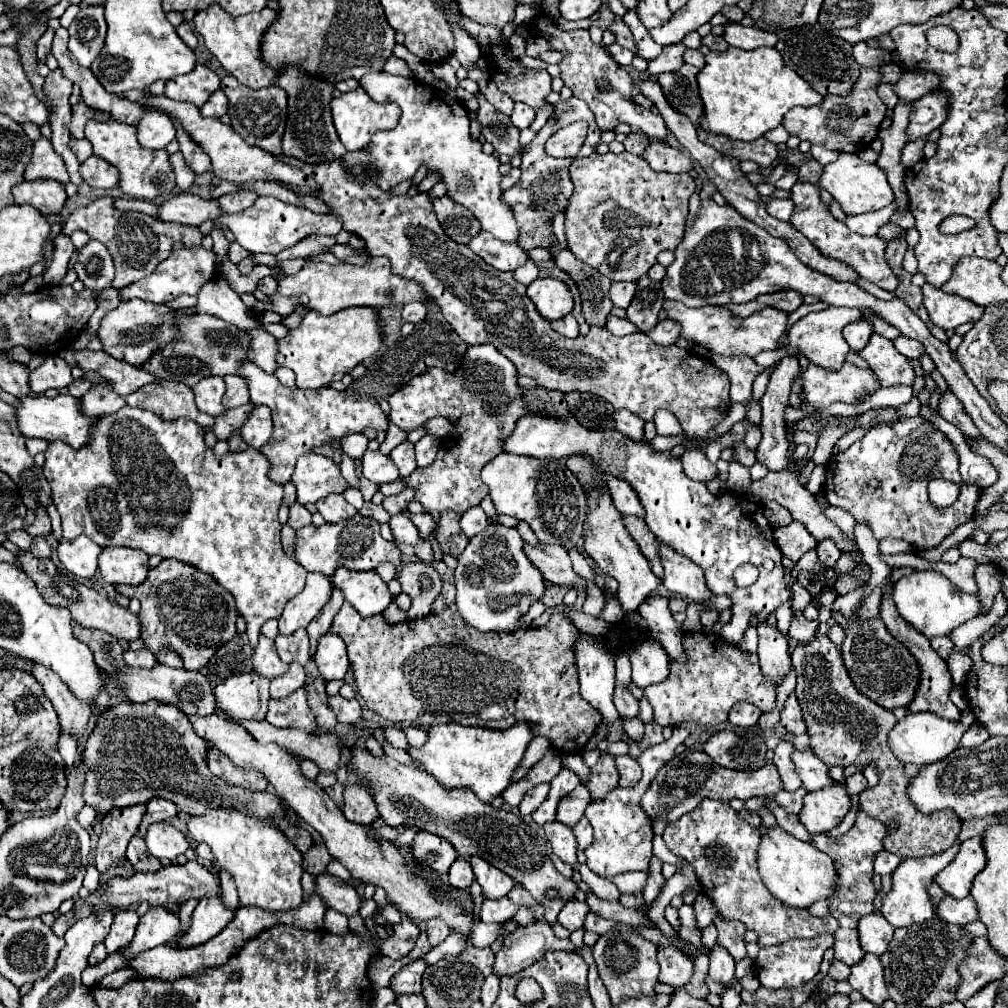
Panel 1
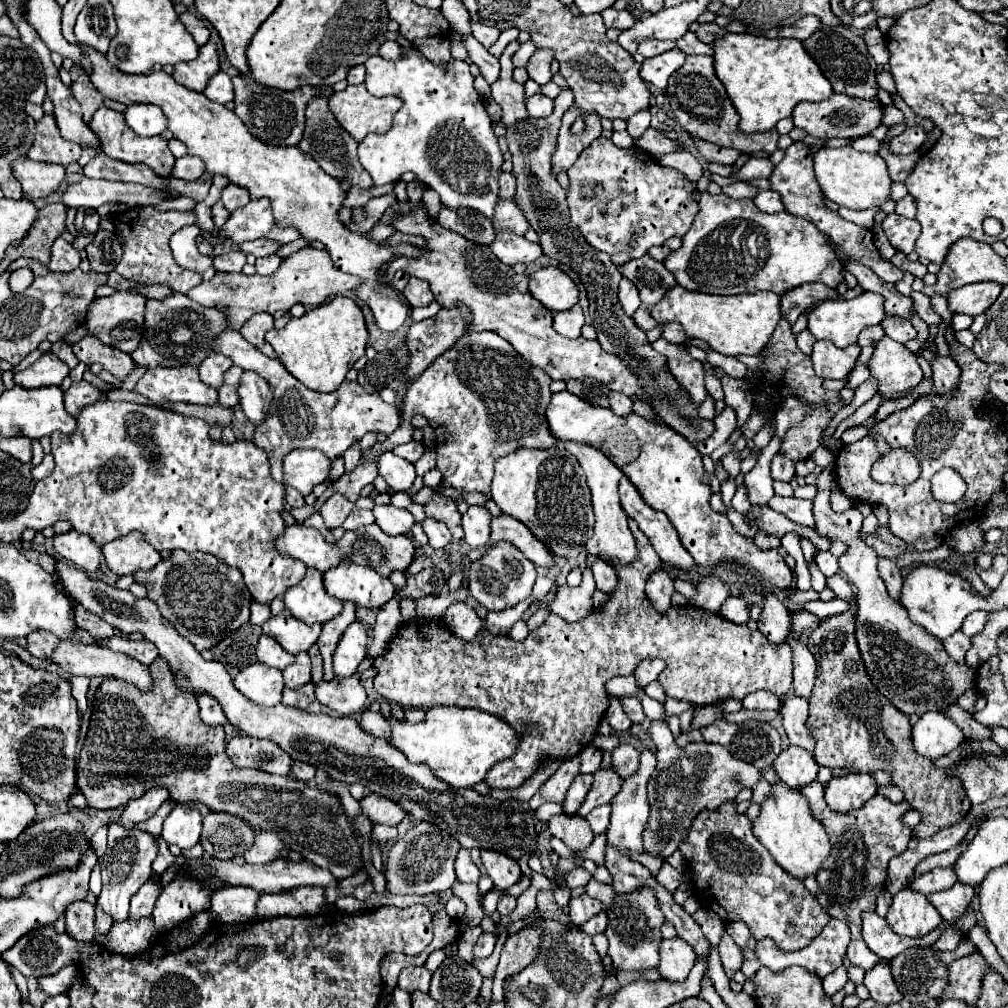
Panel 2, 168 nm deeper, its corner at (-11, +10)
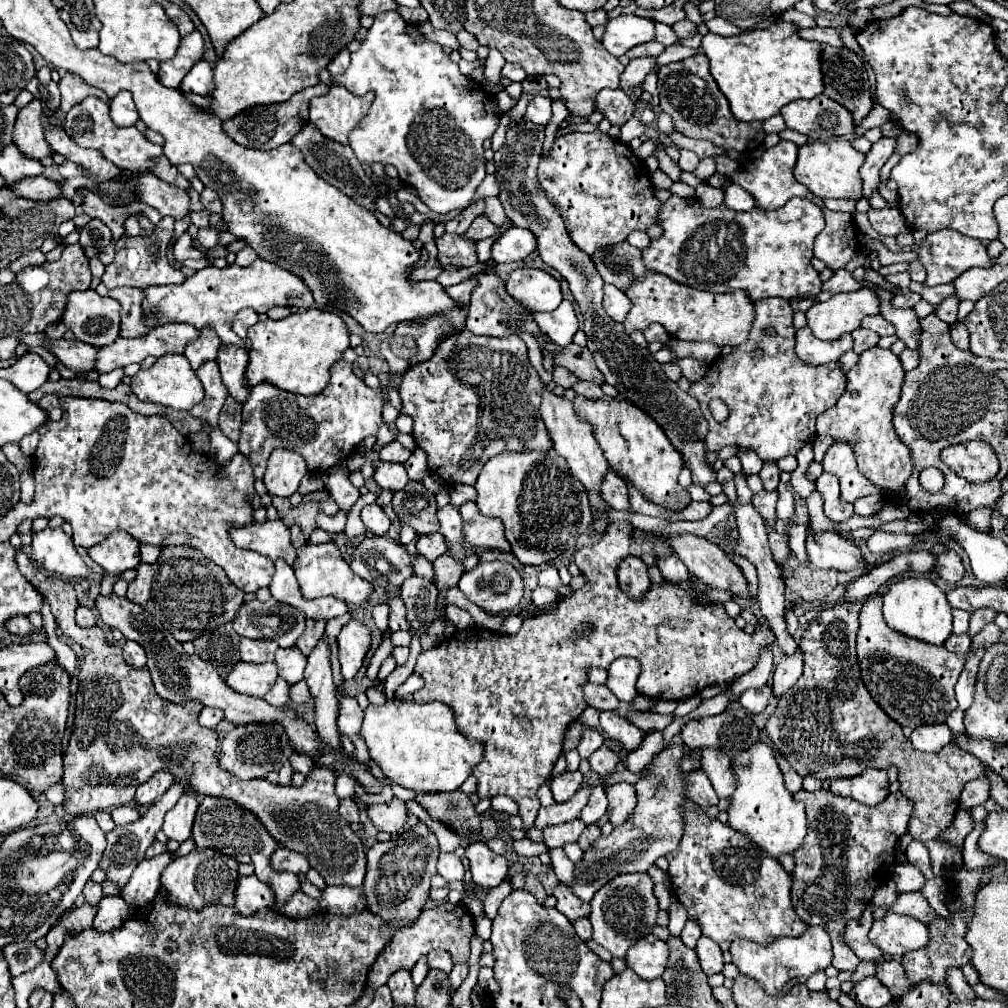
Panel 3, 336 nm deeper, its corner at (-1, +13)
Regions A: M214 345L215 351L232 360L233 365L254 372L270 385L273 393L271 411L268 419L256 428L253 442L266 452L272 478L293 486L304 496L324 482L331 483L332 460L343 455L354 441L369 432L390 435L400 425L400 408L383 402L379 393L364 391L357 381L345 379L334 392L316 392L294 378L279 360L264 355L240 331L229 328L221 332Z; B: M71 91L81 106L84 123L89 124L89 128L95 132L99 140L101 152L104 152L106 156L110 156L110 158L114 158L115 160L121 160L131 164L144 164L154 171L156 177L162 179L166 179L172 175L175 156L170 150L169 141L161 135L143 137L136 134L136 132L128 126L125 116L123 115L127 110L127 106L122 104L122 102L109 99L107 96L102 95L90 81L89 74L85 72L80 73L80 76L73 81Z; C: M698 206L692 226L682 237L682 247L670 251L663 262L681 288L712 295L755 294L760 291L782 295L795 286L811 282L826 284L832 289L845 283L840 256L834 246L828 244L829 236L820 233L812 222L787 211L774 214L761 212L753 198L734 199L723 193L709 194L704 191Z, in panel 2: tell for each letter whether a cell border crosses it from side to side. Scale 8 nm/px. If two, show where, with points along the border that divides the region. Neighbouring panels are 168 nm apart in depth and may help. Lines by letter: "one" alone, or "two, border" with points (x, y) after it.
A: two, border (331, 460), (321, 450), (316, 448), (293, 449), (282, 460), (284, 481)
B: two, border (122, 113), (102, 106), (92, 115), (90, 124)
C: one

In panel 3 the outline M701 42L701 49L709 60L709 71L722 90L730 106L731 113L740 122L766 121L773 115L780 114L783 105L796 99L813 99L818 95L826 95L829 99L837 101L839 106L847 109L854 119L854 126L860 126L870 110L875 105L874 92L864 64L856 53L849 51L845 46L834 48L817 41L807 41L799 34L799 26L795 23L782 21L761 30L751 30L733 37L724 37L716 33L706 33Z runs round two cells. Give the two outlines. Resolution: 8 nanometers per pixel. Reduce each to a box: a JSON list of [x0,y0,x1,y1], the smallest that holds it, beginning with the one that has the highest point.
[[701,21,824,122],[821,45,875,126]]

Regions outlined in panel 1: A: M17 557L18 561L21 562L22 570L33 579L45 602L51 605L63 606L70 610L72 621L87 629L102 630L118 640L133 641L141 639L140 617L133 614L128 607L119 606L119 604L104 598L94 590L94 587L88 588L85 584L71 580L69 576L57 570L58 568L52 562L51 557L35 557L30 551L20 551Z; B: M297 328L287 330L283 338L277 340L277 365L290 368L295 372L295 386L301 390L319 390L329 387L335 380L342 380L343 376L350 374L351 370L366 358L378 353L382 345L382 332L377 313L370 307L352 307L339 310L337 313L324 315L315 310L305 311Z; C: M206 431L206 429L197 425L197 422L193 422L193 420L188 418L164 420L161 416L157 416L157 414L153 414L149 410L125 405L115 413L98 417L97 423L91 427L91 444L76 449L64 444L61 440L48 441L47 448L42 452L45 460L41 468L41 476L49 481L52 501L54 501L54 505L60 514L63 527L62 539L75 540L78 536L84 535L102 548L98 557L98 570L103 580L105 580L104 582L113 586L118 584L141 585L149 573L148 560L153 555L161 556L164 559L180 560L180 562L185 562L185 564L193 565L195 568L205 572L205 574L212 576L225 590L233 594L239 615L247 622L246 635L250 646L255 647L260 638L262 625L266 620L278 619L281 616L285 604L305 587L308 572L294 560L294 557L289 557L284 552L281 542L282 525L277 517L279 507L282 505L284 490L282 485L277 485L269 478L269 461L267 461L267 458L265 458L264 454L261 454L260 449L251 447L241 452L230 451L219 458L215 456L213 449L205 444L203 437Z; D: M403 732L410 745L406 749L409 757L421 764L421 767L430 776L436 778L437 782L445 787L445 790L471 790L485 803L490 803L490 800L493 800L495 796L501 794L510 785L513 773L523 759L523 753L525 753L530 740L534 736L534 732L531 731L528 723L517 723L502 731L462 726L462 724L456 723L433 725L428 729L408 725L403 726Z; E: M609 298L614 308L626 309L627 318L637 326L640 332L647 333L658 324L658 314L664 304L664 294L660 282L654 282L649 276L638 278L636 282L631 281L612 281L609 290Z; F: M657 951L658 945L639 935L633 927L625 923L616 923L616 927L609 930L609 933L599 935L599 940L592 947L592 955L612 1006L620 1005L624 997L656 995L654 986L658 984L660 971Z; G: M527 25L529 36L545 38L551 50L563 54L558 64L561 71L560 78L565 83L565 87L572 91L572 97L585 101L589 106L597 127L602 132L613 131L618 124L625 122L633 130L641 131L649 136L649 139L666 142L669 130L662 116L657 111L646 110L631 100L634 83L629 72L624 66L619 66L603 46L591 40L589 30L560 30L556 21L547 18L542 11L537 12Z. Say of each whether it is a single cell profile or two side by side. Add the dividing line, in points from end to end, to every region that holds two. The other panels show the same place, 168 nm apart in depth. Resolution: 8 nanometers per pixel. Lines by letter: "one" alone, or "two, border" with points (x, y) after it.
A: one
B: one
C: two, border (102, 549), (114, 545), (128, 546), (140, 549), (150, 556)
D: two, border (426, 729), (424, 744), (420, 746), (410, 745)
E: two, border (636, 282), (635, 293), (626, 309)
F: one
G: one

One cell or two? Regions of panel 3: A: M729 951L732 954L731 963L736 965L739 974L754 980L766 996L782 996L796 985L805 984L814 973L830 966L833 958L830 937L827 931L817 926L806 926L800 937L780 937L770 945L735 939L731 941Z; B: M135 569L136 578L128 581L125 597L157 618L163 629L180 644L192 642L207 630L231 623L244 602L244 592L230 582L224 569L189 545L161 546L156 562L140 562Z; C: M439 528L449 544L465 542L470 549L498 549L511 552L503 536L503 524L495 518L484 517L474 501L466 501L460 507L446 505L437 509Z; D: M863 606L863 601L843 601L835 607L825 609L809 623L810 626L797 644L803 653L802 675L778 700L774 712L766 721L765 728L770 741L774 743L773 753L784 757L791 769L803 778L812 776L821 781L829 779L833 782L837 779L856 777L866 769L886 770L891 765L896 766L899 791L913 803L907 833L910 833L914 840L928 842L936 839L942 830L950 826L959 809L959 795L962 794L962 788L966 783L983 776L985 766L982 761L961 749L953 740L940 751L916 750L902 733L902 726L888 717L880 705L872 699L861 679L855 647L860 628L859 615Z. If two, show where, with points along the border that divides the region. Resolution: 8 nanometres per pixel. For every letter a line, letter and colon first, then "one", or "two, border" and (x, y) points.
A: one
B: one
C: two, border (458, 508), (461, 525), (463, 541)
D: one

